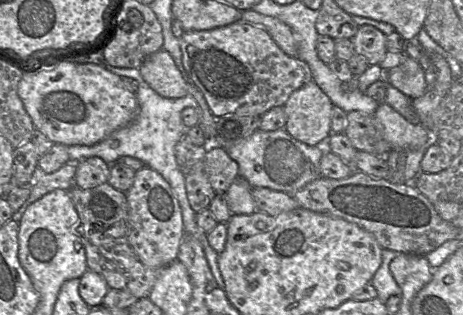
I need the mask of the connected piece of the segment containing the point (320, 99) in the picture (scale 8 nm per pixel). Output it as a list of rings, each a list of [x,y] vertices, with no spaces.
[[[310,81],[294,91],[284,105],[284,129],[296,140],[309,146],[324,146],[331,134],[333,104]]]

